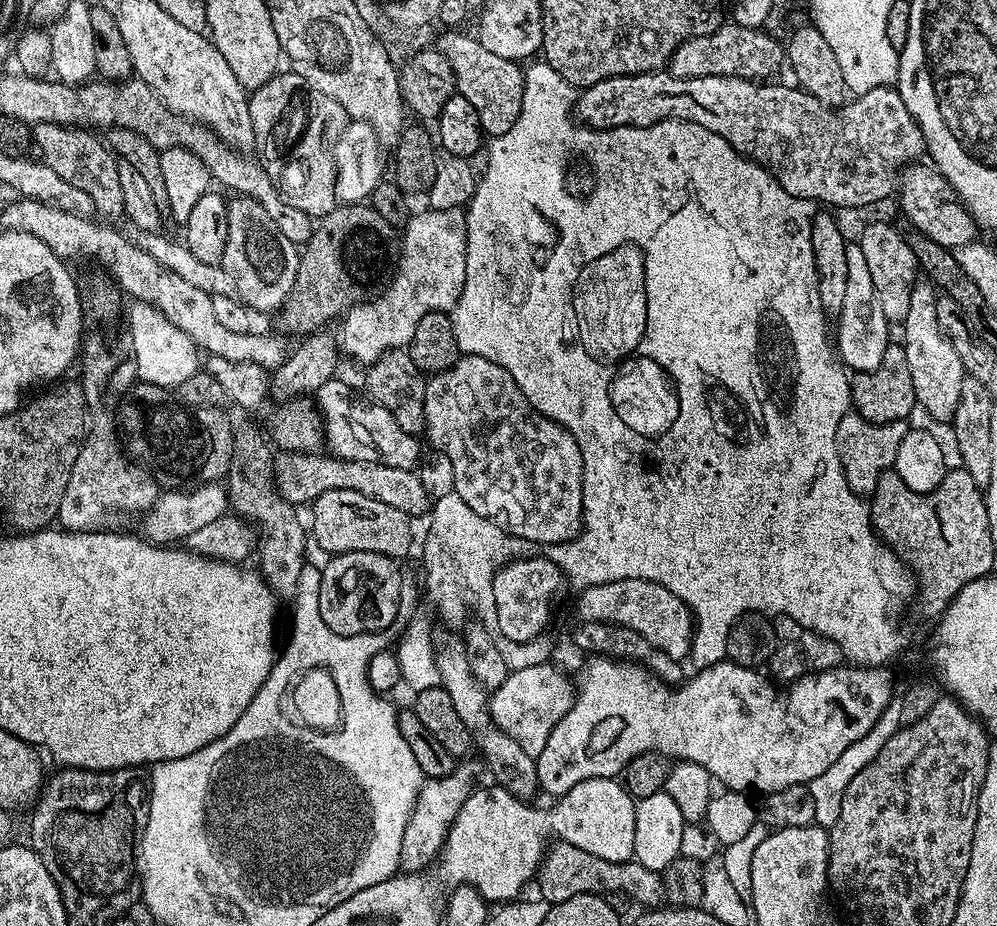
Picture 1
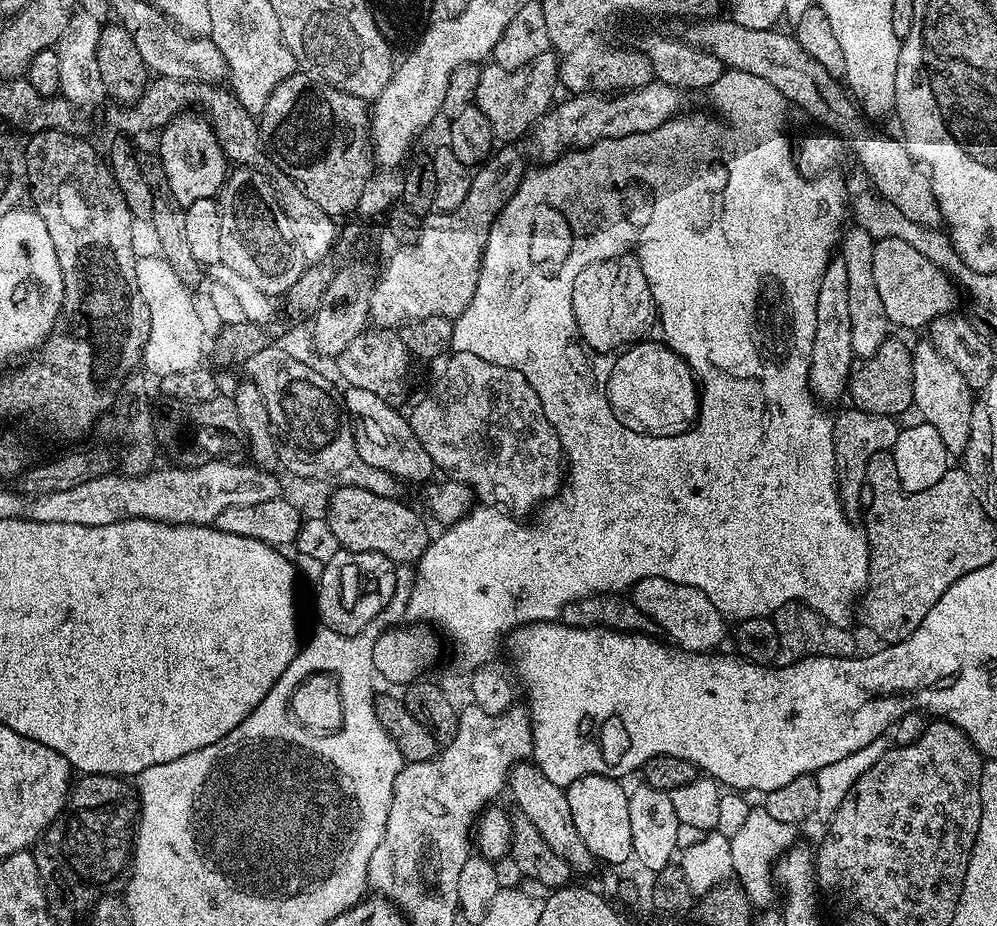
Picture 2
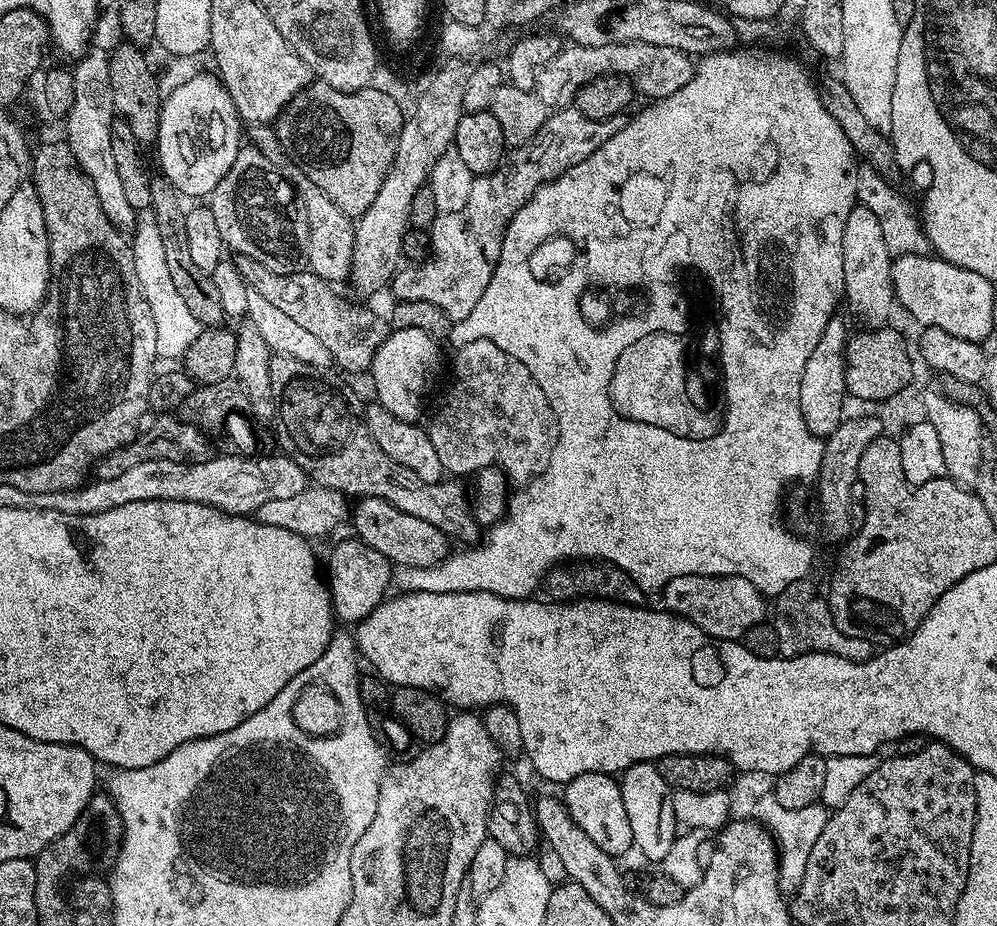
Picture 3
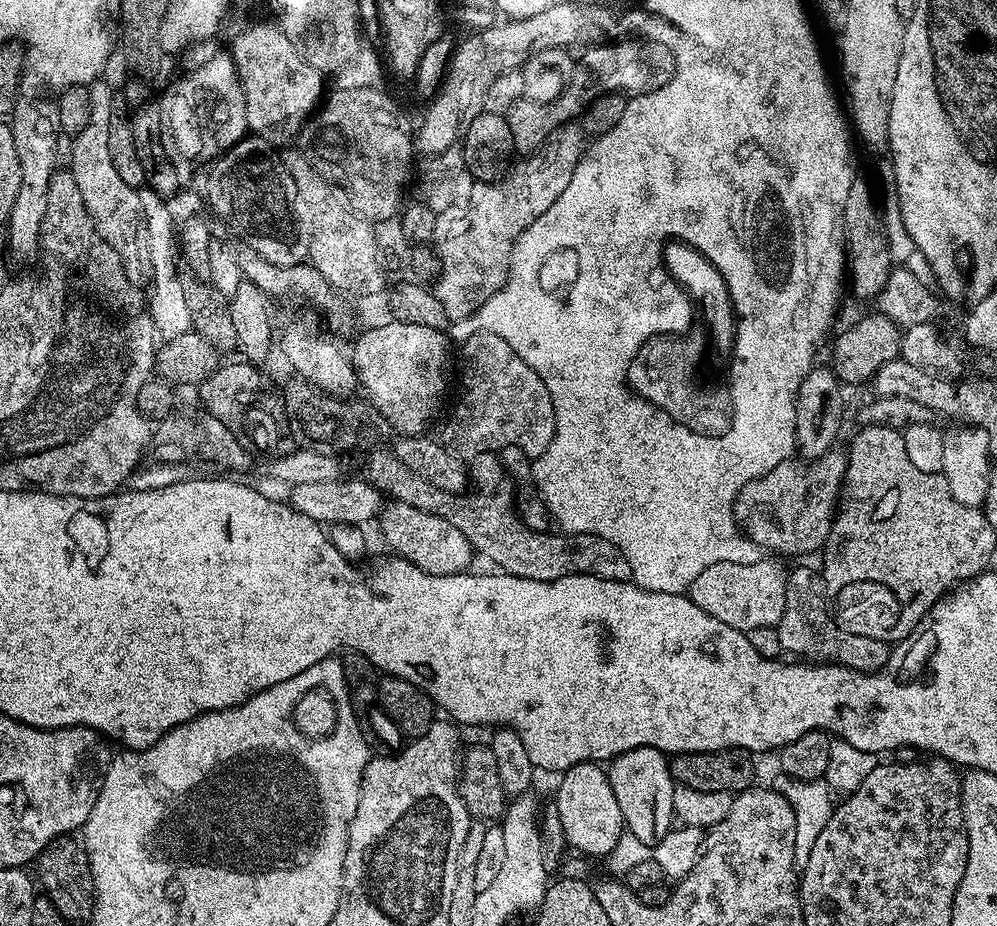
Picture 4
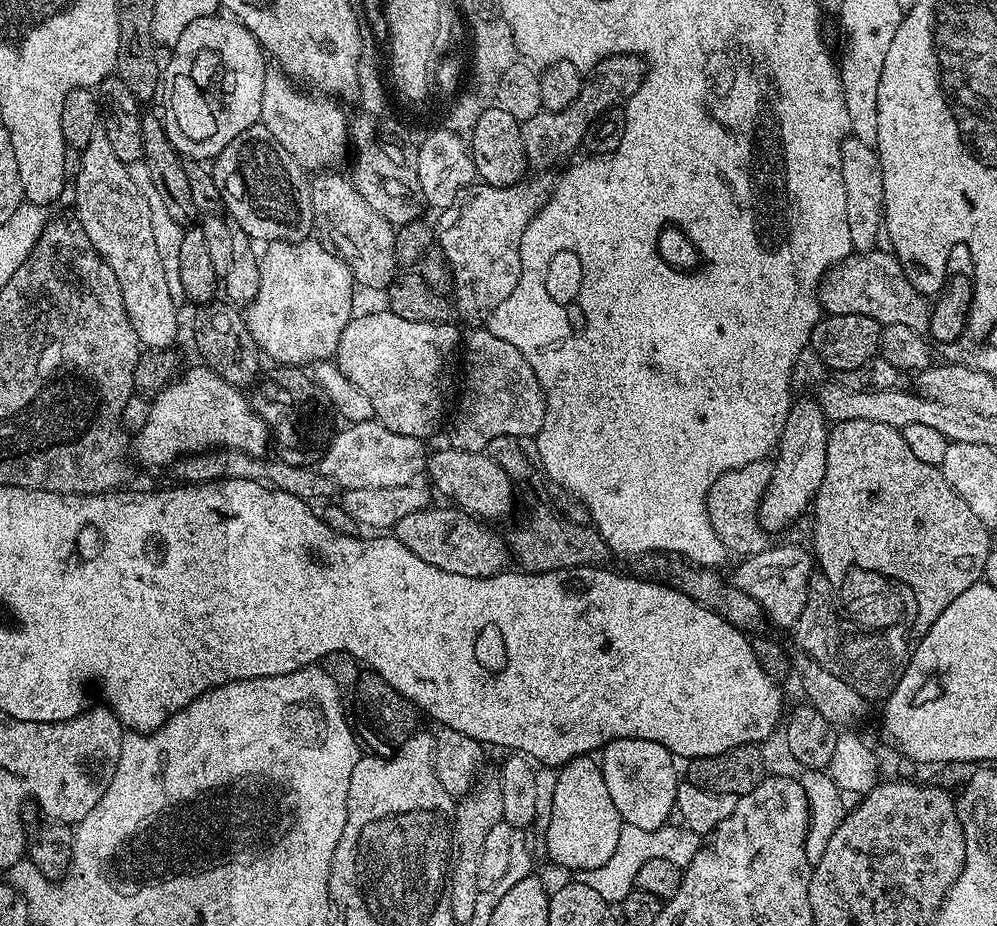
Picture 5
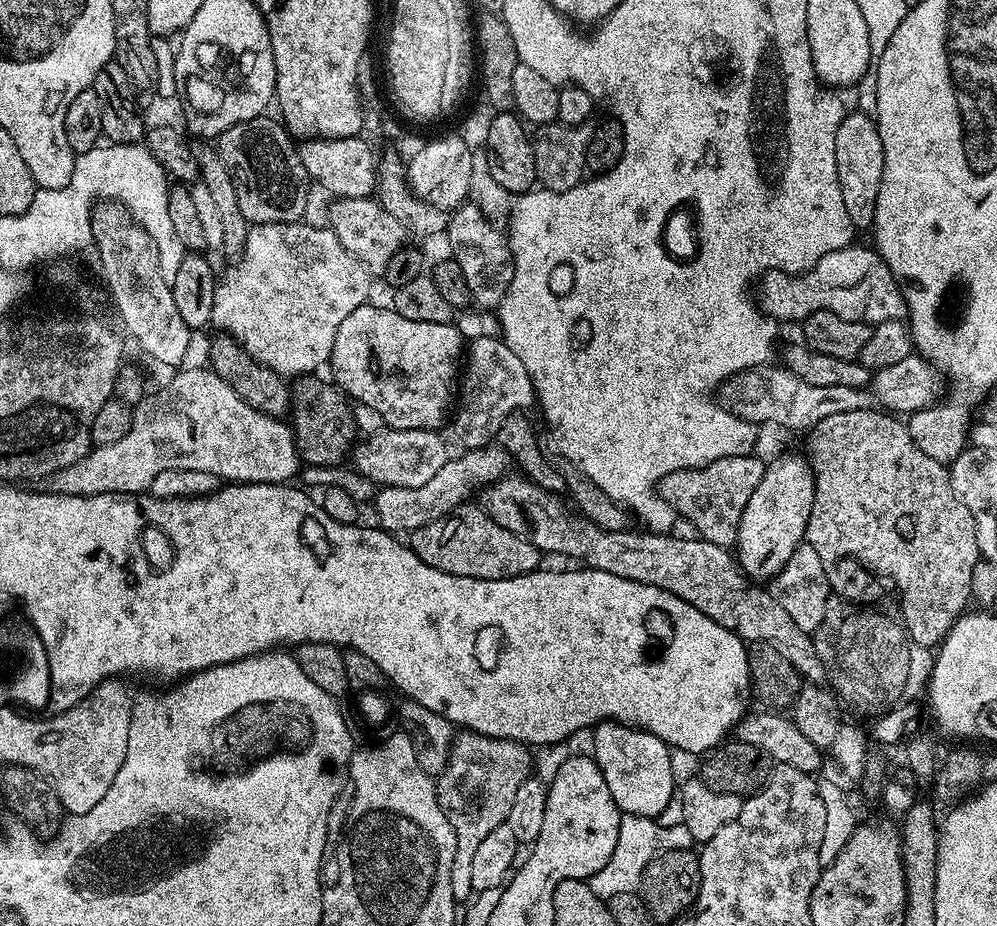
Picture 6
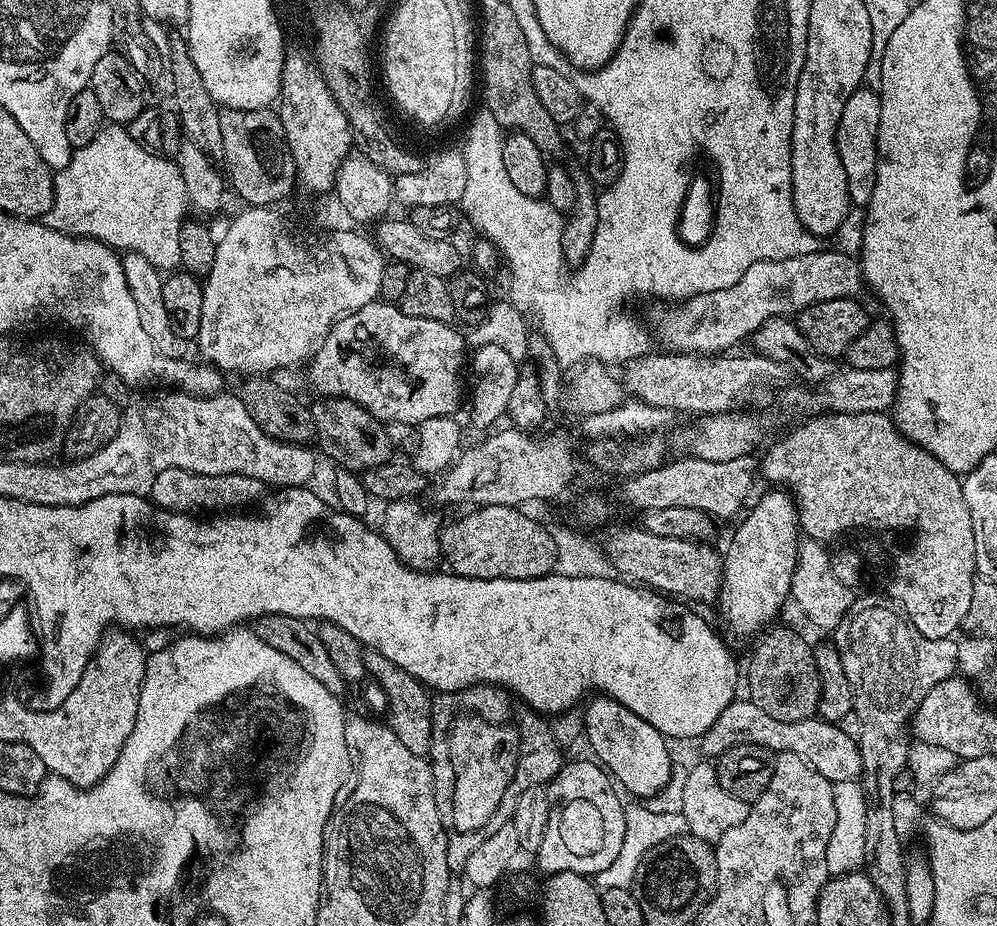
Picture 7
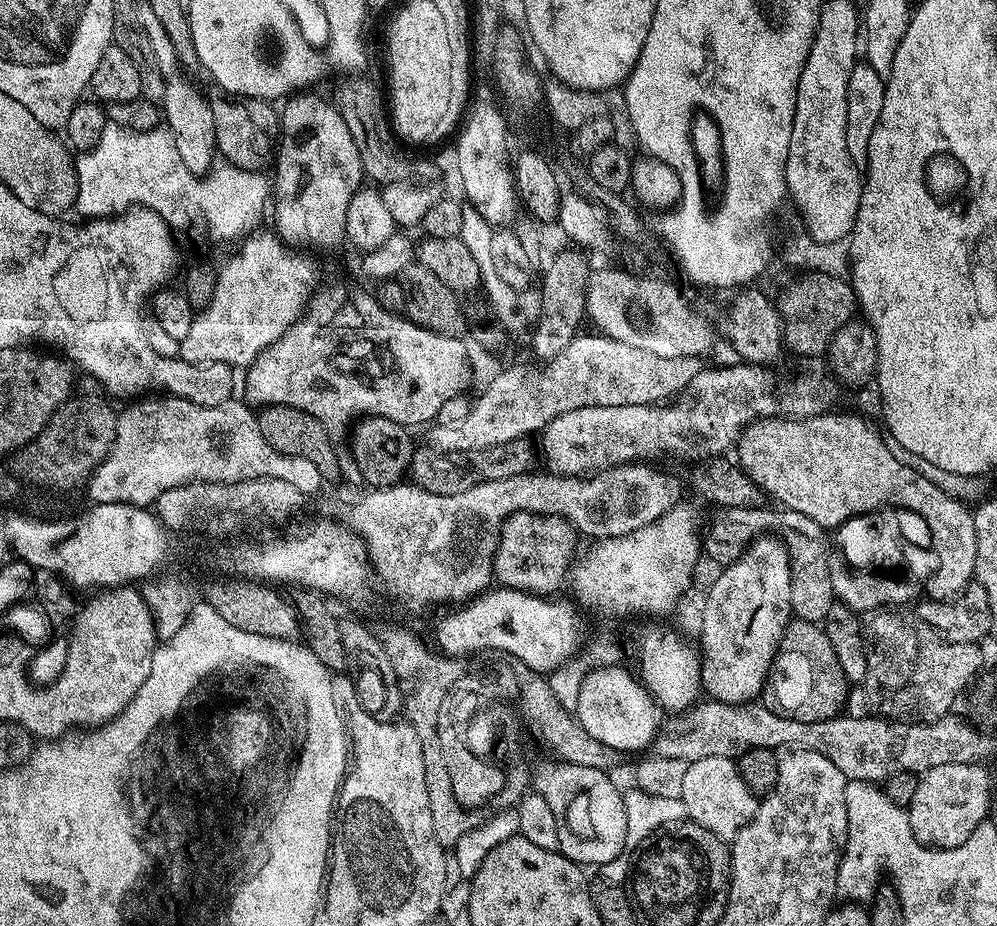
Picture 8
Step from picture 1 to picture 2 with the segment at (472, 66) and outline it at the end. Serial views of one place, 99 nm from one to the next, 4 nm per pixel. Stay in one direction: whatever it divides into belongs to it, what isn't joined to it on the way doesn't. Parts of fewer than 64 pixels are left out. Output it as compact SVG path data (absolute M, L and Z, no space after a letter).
M551 51L543 52L534 58L534 62L518 70L506 70L494 62L488 62L479 69L479 74L474 104L482 110L482 114L486 114L497 141L516 142L519 136L527 137L536 121L553 107L552 95L558 89L558 60Z

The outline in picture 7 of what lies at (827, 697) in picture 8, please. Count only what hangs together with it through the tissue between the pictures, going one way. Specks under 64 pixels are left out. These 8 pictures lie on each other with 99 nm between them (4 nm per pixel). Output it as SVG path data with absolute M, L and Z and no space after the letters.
M773 627L763 637L765 640L753 650L752 657L748 660L748 672L746 668L747 699L762 706L762 710L766 710L766 714L770 714L770 718L778 718L778 722L813 719L820 706L820 677L816 670L816 663L812 660L813 645L811 643L808 645L798 633L791 632L788 628L775 628Z

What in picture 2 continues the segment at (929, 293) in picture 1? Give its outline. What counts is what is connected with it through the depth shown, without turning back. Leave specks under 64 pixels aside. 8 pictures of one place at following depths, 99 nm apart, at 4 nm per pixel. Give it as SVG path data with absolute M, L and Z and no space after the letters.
M930 342L915 345L912 348L912 369L914 370L914 398L915 411L920 411L919 419L923 423L934 426L946 442L946 450L950 454L962 454L966 444L970 442L970 414L974 403L973 389L969 388L966 378Z

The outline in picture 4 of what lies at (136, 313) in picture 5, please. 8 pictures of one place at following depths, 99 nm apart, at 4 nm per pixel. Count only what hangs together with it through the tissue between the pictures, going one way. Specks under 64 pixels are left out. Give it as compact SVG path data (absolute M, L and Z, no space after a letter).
M101 78L89 85L89 121L82 131L74 136L72 144L72 165L70 171L74 182L78 182L78 190L82 190L82 202L86 202L86 210L102 238L114 246L118 258L122 258L122 266L126 270L126 278L137 286L144 286L152 278L152 239L148 229L148 216L144 212L144 201L141 193L122 182L118 170L114 170L114 162L110 162L110 106L114 89Z

